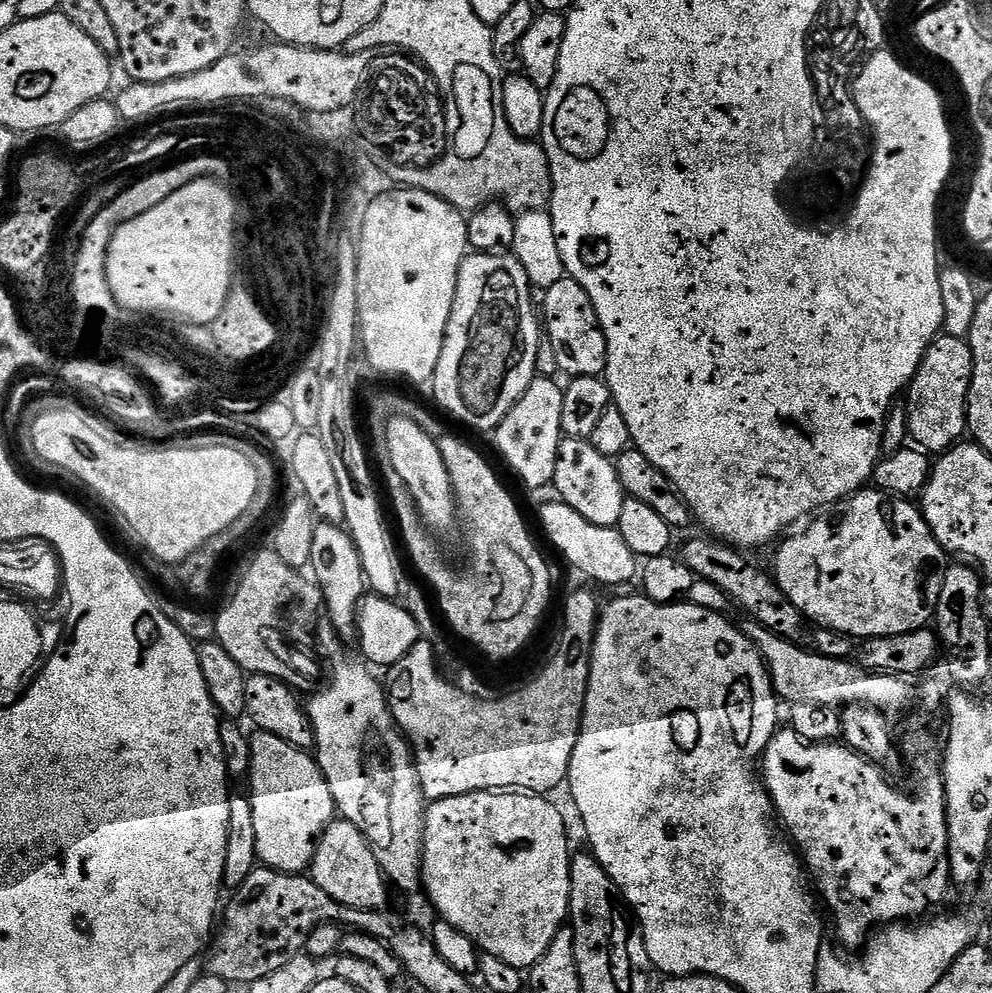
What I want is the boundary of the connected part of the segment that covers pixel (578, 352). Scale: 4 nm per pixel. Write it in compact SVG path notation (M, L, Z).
M567 274L546 288L546 306L542 309L542 332L546 337L547 347L554 350L554 358L558 358L560 372L566 374L565 377L603 377L608 361L606 334L602 334L598 314L594 314L594 302L590 302L590 294L586 294L586 290L578 286L578 282L574 282Z

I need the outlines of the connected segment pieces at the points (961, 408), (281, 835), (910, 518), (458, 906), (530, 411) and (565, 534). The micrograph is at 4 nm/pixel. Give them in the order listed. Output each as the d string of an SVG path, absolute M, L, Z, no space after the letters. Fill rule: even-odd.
M947 334L937 336L906 389L908 434L915 447L929 454L943 454L965 439L971 381L972 347L967 339Z
M257 731L255 735L251 737L250 799L254 810L256 855L263 867L273 868L275 872L303 873L312 863L317 841L337 815L336 803L330 794L326 778L320 772L320 765L305 749L282 742L282 738L269 732Z
M875 486L865 487L855 496L841 500L835 505L834 510L829 511L829 516L821 515L821 520L813 519L808 529L801 536L792 536L776 552L776 572L774 579L779 584L786 598L800 612L800 615L809 621L817 620L816 624L834 631L845 632L855 638L871 638L874 636L893 636L894 634L906 634L919 628L925 627L935 617L938 606L938 594L942 594L942 582L944 581L944 570L946 567L946 553L943 546L934 538L930 526L924 521L924 513L919 507L916 508L911 499L903 496L889 496L887 492L880 491Z
M493 790L490 792L471 792L470 794L462 794L461 796L455 796L454 798L442 798L441 800L431 801L427 805L424 814L424 839L422 841L422 855L420 858L420 875L422 877L422 888L423 891L428 891L428 896L426 896L427 903L431 904L435 909L435 915L439 919L444 920L450 926L454 926L462 934L466 934L468 937L476 943L477 949L481 953L487 954L489 956L497 956L502 962L506 962L510 966L521 970L531 970L535 964L539 962L542 958L542 954L546 954L546 950L550 946L550 942L558 934L558 930L565 927L566 921L570 916L570 909L568 903L570 902L570 894L572 893L572 883L570 882L570 866L572 861L570 859L570 851L568 852L568 828L564 825L564 816L551 804L551 799L545 798L540 794L529 794L523 790Z
M537 378L508 411L501 427L495 429L496 448L528 488L548 488L554 478L558 446L562 439L563 387L552 378Z
M552 498L549 504L540 508L540 524L548 540L585 576L596 584L628 584L637 579L638 558L630 546L626 546L622 534L616 527L594 526L586 522L578 510L566 506L559 498Z

